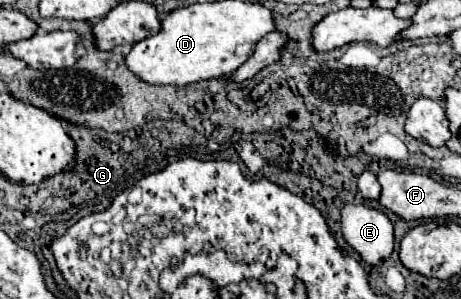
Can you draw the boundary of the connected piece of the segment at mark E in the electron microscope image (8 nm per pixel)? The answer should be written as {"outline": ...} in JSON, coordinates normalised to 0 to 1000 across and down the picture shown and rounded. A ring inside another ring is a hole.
{"outline":[[[753,682],[740,709],[740,776],[748,809],[779,843],[783,870],[822,896],[852,843],[848,736],[792,682]]]}

